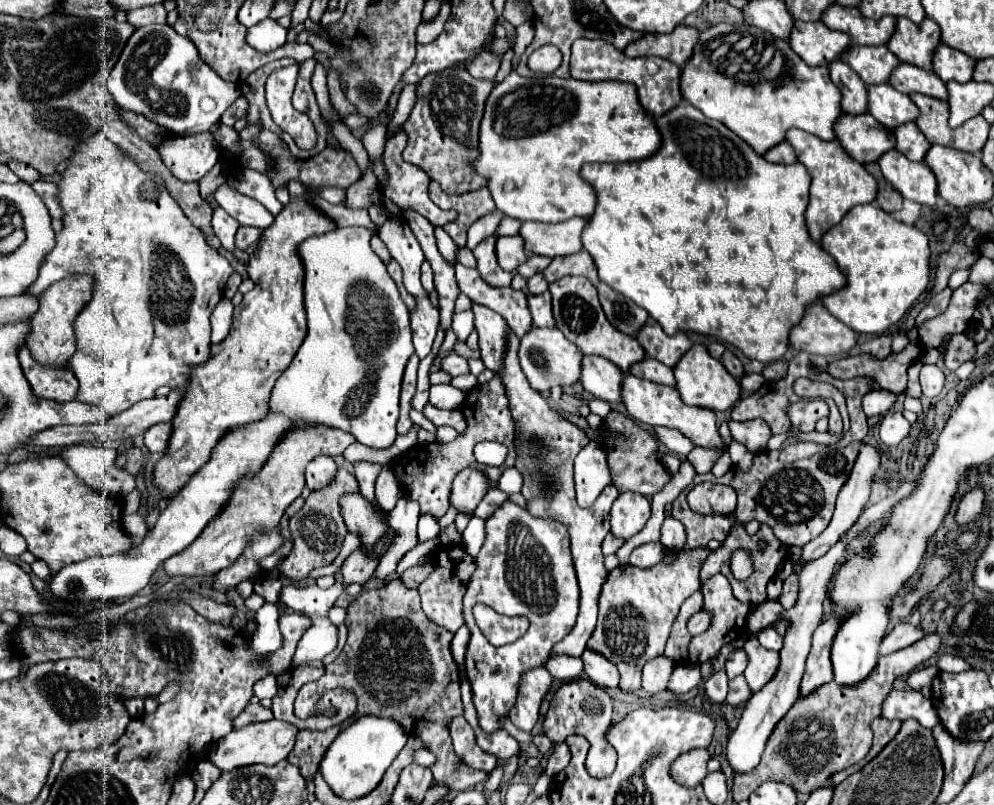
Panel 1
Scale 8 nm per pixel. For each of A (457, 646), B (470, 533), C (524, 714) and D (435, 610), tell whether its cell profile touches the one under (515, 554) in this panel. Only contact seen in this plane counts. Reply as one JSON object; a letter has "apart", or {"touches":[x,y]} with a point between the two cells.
{"A":{"touches":[467,645]},"B":{"touches":[484,540]},"C":{"touches":[519,685]},"D":{"touches":[465,588]}}

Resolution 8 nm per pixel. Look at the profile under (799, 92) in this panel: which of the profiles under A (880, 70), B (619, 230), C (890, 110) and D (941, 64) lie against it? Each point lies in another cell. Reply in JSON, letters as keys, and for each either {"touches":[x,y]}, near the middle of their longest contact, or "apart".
{"A":"apart","B":{"touches":[725,126]},"C":"apart","D":"apart"}

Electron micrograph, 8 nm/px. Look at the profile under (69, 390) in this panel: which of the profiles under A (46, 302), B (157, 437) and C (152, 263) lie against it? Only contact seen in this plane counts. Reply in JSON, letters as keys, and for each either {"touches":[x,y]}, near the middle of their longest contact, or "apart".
{"A":{"touches":[41,363]},"B":"apart","C":{"touches":[73,374]}}

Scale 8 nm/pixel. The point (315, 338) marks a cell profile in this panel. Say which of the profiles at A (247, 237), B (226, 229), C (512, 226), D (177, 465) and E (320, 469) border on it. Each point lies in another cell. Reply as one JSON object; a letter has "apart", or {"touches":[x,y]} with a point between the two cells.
{"A":"apart","B":"apart","C":"apart","D":{"touches":[281,373]},"E":"apart"}

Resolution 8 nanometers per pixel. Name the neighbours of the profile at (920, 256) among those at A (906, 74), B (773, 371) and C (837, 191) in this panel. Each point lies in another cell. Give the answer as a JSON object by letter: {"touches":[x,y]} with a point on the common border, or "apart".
{"A":"apart","B":"apart","C":{"touches":[843,217]}}

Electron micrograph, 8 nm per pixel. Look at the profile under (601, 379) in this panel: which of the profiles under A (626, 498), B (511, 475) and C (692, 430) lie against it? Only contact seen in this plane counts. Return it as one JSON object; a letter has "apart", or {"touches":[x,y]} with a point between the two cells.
{"A":"apart","B":"apart","C":{"touches":[621,388]}}

